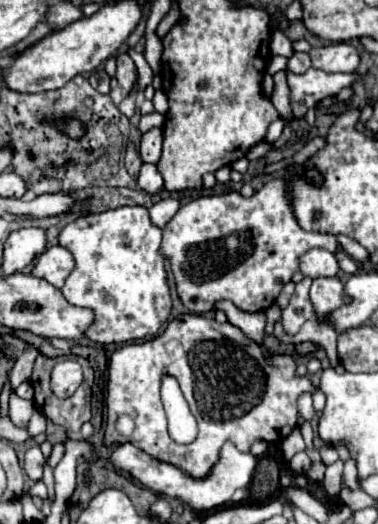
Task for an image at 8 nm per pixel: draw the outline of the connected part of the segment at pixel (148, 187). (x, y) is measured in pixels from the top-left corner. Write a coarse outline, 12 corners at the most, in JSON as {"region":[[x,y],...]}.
{"region":[[151,163],[141,165],[137,183],[147,193],[163,189],[163,177]]}

